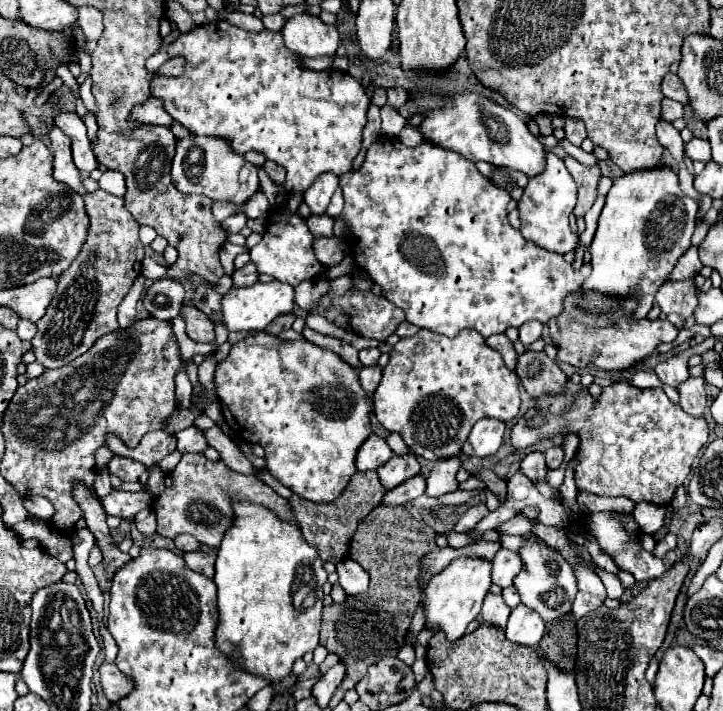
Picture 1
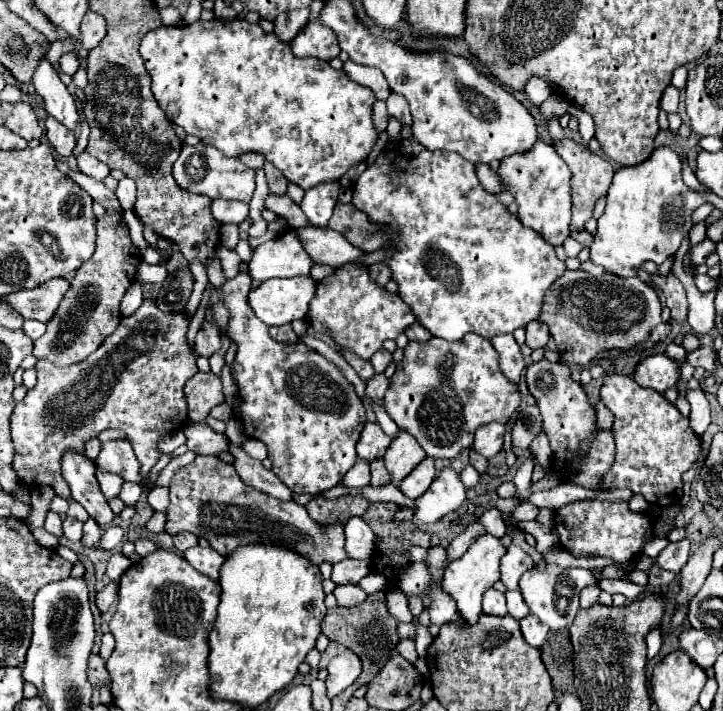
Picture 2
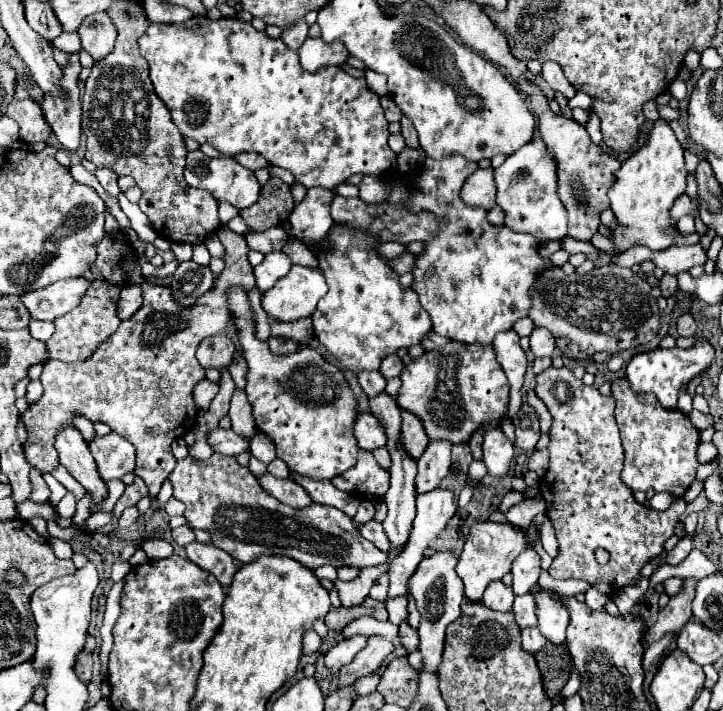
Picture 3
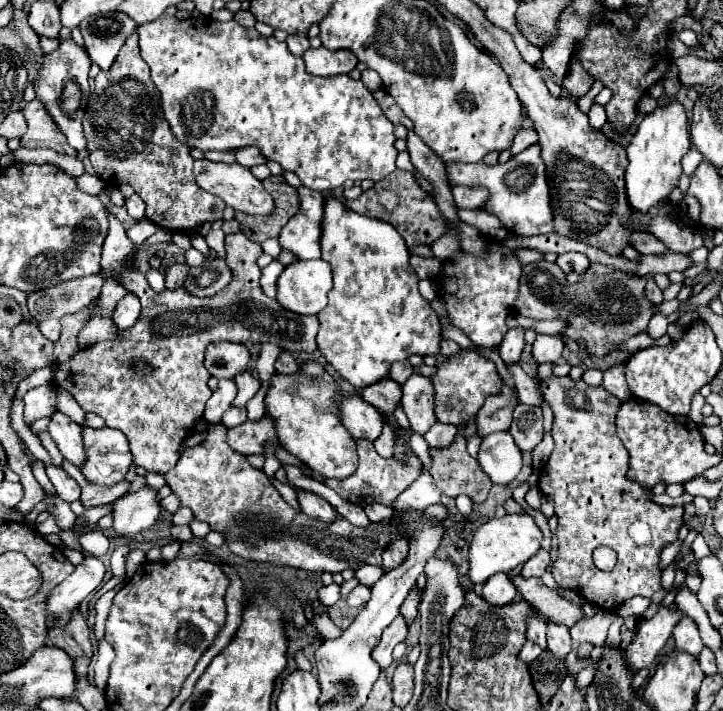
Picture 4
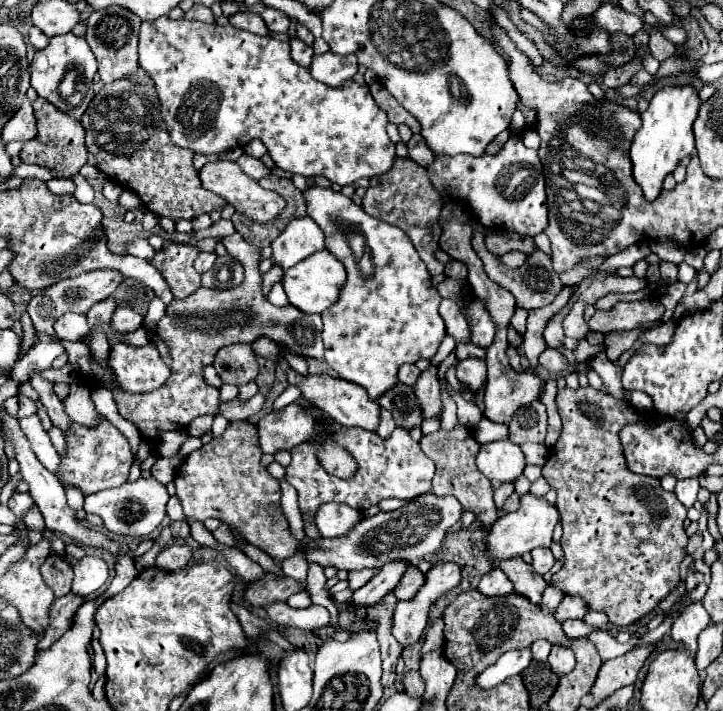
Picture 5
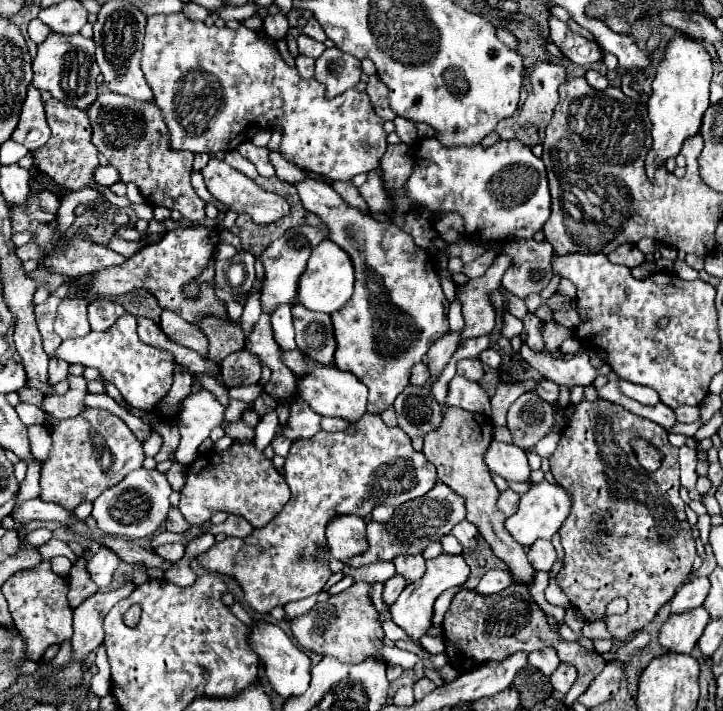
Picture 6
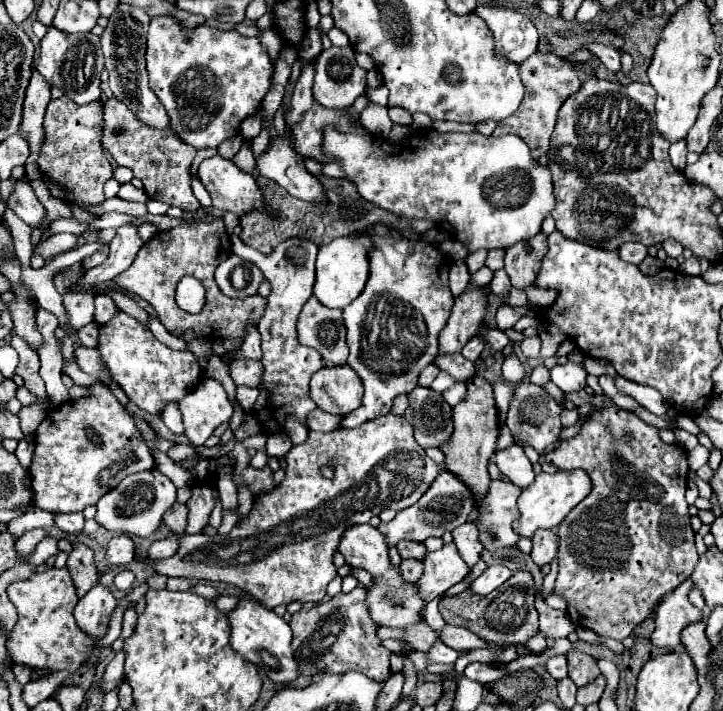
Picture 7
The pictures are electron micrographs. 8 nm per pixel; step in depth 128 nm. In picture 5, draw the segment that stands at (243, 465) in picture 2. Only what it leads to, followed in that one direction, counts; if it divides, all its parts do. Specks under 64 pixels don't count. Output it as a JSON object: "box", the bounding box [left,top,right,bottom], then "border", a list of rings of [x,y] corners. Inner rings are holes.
{"box":[316,504,362,538],"border":[[[324,504],[316,514],[316,526],[324,538],[346,536],[358,522],[362,514],[344,504]]]}

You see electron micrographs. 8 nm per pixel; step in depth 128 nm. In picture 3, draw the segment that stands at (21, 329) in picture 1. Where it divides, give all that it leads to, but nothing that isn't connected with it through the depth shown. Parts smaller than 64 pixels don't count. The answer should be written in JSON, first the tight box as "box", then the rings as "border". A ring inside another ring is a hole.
{"box":[28,320,54,342],"border":[[[30,320],[28,328],[30,328],[30,332],[32,332],[32,336],[34,336],[34,338],[44,340],[44,342],[46,342],[46,340],[50,340],[50,338],[52,338],[52,334],[54,334],[54,324],[52,324],[52,322]]]}

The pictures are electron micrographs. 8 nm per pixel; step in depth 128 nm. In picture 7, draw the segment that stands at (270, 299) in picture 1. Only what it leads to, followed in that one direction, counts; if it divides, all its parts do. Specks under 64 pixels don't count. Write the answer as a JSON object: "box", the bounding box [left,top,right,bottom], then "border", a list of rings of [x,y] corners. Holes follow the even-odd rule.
{"box":[314,234,374,308],"border":[[[362,234],[362,236],[340,236],[332,240],[328,246],[322,246],[318,252],[316,260],[316,288],[314,296],[328,308],[346,308],[352,300],[356,300],[370,276],[370,250],[374,248],[372,240]]]}

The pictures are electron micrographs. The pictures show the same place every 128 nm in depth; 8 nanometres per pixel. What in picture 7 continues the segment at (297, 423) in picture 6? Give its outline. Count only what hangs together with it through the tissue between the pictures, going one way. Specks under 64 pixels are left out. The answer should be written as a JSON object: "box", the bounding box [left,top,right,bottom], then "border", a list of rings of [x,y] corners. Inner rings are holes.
{"box":[308,410,344,432],"border":[[[316,410],[316,412],[312,412],[312,416],[308,416],[308,428],[318,430],[318,432],[332,432],[332,430],[340,428],[342,420],[344,420],[344,416],[334,416],[324,410]]]}

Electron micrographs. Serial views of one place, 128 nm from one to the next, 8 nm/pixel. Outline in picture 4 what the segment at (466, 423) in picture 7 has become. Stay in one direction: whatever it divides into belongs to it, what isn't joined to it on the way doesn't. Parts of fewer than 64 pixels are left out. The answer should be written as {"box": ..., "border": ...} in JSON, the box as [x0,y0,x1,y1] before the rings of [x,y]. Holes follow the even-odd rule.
{"box":[430,434,582,626],"border":[[[456,434],[454,442],[448,448],[430,448],[430,458],[430,476],[442,494],[450,498],[466,494],[476,504],[482,504],[486,500],[492,482],[468,454],[464,436]],[[522,574],[510,576],[512,584],[516,586],[518,594],[532,604],[540,614],[544,614],[550,620],[556,620],[556,624],[574,626],[582,616],[582,608],[560,598],[556,590],[550,590],[542,584],[542,578],[524,578]]]}

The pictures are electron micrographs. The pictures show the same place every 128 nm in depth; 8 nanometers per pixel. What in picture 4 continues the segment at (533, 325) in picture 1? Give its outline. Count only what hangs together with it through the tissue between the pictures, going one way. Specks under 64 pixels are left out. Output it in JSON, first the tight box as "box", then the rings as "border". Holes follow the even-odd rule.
{"box":[532,334,564,364],"border":[[[538,334],[536,342],[532,346],[532,356],[536,358],[538,364],[544,364],[544,362],[558,364],[560,358],[562,358],[562,350],[564,350],[564,344],[558,336]]]}

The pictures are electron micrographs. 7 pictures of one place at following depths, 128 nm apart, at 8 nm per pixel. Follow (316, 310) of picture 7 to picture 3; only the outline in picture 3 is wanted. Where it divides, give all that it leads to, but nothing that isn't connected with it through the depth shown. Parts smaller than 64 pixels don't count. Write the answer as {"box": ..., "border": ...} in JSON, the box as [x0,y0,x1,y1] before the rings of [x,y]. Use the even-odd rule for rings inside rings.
{"box":[22,226,314,496],"border":[[[224,226],[216,230],[216,234],[226,250],[226,266],[218,276],[216,286],[200,296],[196,304],[184,308],[176,304],[168,286],[150,284],[142,276],[136,254],[126,254],[126,260],[120,262],[120,270],[128,284],[142,288],[144,306],[130,320],[124,320],[90,358],[78,362],[48,360],[48,364],[44,364],[40,376],[44,396],[22,414],[30,434],[24,446],[30,466],[40,468],[42,472],[52,472],[58,466],[54,450],[56,432],[70,426],[74,414],[82,414],[90,422],[104,422],[112,430],[122,430],[122,436],[136,448],[136,476],[144,478],[150,496],[160,492],[160,486],[176,466],[170,444],[188,434],[198,418],[192,392],[206,376],[204,368],[200,368],[200,362],[196,360],[196,348],[204,338],[224,334],[228,326],[234,326],[234,316],[228,308],[228,290],[240,286],[250,294],[256,288],[254,268],[248,262],[250,248],[246,238]],[[268,316],[268,324],[272,328],[274,338],[292,338],[298,344],[310,344],[314,338],[314,326],[310,318],[304,320],[294,320],[294,322],[282,322],[272,316]]]}

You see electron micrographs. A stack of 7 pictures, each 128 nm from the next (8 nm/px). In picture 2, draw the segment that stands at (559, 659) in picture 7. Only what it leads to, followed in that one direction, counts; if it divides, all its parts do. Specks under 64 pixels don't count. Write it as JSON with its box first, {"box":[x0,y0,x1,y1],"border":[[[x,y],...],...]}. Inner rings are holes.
{"box":[506,592,530,620],"border":[[[506,592],[506,602],[508,602],[508,614],[514,616],[516,620],[522,620],[530,614],[520,592]]]}

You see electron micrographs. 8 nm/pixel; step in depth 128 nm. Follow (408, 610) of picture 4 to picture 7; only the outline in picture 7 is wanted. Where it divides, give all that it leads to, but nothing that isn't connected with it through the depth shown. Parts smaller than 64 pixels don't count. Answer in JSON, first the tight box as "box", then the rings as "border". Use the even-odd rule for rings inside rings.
{"box":[398,540,426,558],"border":[[[402,540],[398,544],[398,552],[400,552],[402,558],[424,558],[426,556],[426,546],[422,542]]]}

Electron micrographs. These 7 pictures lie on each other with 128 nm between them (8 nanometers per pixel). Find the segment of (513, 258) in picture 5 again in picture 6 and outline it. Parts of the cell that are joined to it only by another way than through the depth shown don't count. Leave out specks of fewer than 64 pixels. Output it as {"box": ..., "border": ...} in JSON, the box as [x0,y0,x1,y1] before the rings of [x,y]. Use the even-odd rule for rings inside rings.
{"box":[460,254,510,340],"border":[[[500,254],[482,278],[468,280],[468,284],[460,288],[462,314],[466,322],[462,328],[462,340],[472,336],[486,336],[492,332],[496,324],[496,312],[488,296],[490,292],[500,288],[502,276],[508,266],[510,266],[510,258],[506,254]]]}

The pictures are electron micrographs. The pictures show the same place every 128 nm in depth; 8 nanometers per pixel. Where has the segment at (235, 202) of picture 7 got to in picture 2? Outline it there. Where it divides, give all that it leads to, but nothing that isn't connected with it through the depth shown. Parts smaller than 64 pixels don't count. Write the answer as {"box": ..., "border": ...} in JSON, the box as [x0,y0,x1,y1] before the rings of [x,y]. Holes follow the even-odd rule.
{"box":[174,144,254,202],"border":[[[184,144],[182,154],[174,164],[174,176],[184,190],[206,194],[210,198],[230,198],[230,200],[250,202],[254,192],[254,170],[244,166],[240,158],[228,158],[220,150],[210,148],[206,144],[200,144],[200,146]]]}

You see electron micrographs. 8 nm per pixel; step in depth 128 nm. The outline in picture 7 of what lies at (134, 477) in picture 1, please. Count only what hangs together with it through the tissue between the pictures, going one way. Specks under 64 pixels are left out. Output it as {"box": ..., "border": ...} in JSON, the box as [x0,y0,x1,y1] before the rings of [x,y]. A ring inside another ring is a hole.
{"box":[30,382,154,514],"border":[[[102,382],[86,386],[86,390],[88,394],[78,400],[52,406],[48,410],[48,416],[42,420],[42,424],[34,432],[36,450],[30,464],[34,504],[54,514],[82,512],[86,506],[96,504],[96,500],[100,500],[104,492],[110,492],[110,488],[116,488],[116,484],[120,484],[126,476],[154,468],[154,458],[146,442],[142,440],[142,434],[136,428],[134,418],[124,410],[124,406],[118,402],[114,392]]]}

